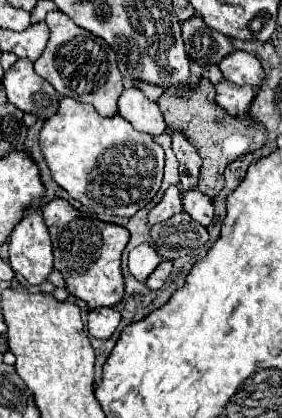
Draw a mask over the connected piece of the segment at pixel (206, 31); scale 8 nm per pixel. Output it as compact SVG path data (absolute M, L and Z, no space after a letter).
M192 17L182 25L182 39L188 57L202 69L218 65L226 55L234 53L230 39L214 29L210 29L200 17Z

